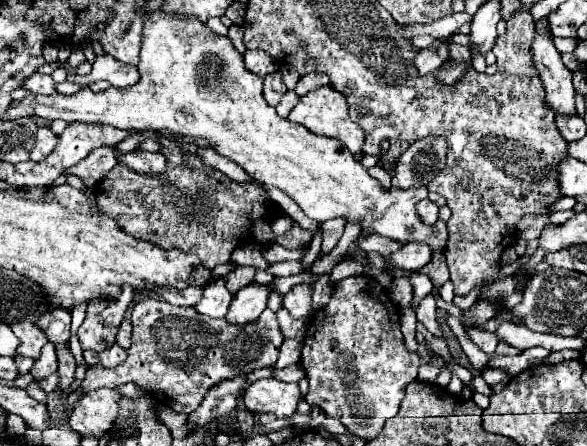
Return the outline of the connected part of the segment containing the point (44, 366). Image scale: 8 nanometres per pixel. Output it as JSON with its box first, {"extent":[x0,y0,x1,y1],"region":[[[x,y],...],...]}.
{"extent":[30,342,58,380],"region":[[[48,342],[48,344],[44,344],[42,354],[40,354],[40,358],[34,362],[30,374],[32,374],[36,380],[40,380],[40,378],[50,376],[50,374],[56,372],[56,370],[58,370],[58,360],[56,360],[56,352],[54,352],[54,344]]]}

